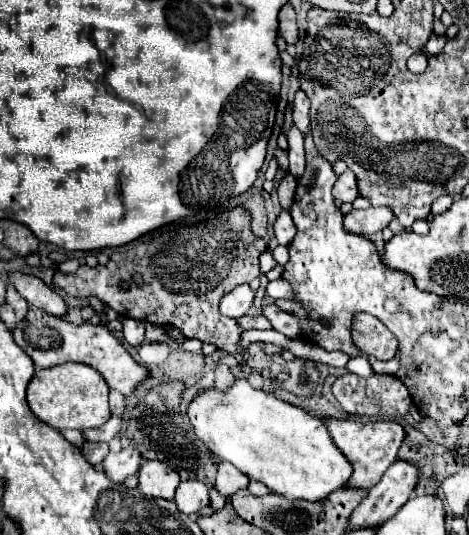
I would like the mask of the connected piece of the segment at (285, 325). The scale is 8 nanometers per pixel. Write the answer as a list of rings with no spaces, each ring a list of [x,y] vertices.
[[[275,304],[263,306],[263,308],[265,308],[265,310],[263,310],[265,318],[273,324],[273,328],[275,328],[277,332],[285,334],[287,338],[291,338],[293,334],[295,334],[295,336],[299,334],[299,322],[297,322],[297,318],[295,318],[293,314],[283,312],[283,310],[281,310],[281,308],[277,308]]]

